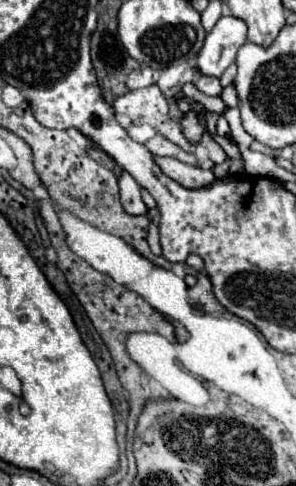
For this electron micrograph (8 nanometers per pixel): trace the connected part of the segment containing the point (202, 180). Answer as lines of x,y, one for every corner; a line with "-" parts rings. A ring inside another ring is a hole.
155,155
155,163
159,165
159,169
167,177
175,179
183,187
207,187
215,179
213,171
205,171
201,167
187,165
187,163
181,163
177,159
171,159
171,157
157,157

